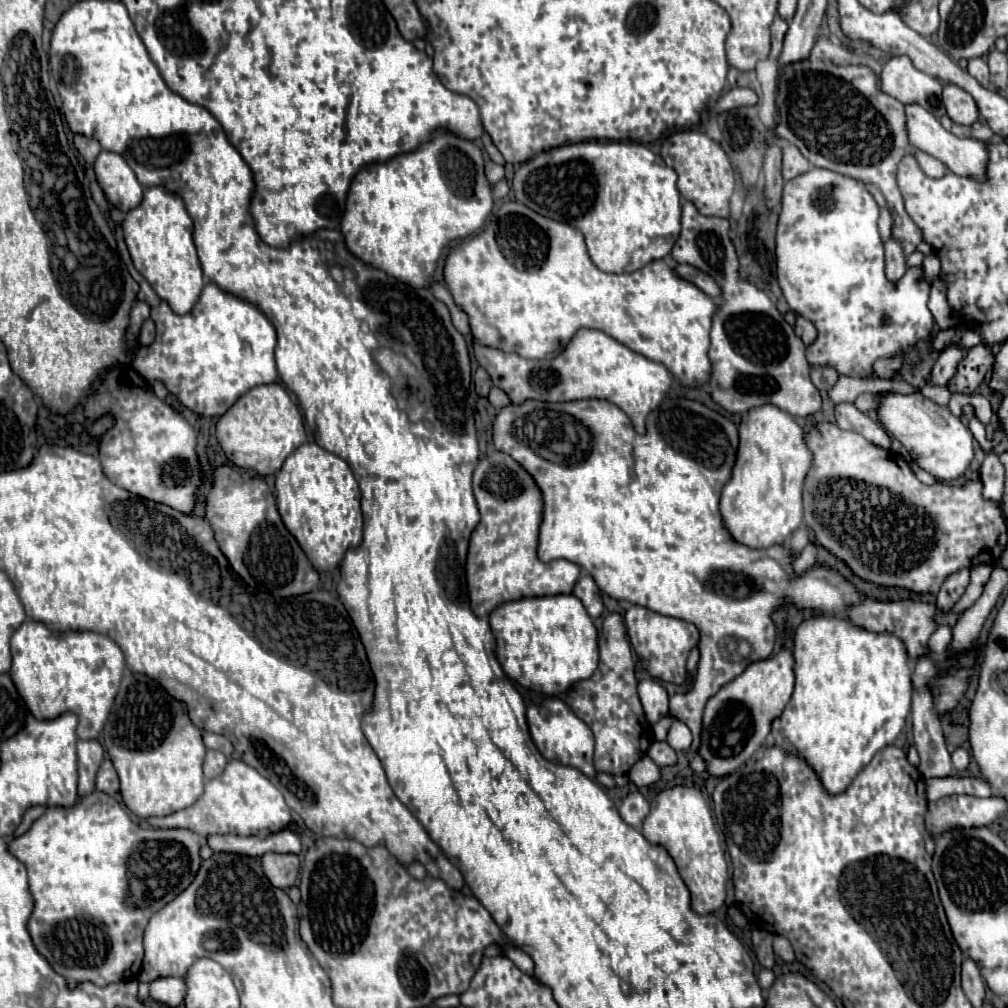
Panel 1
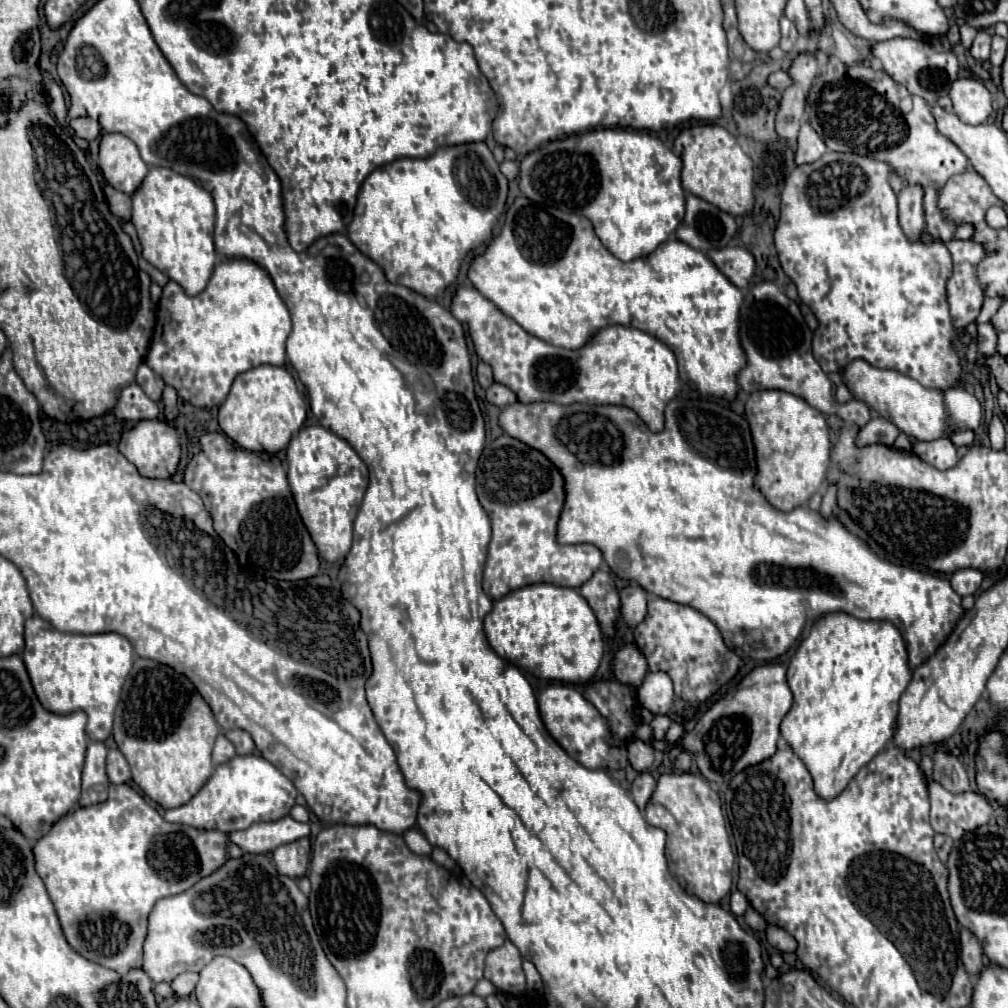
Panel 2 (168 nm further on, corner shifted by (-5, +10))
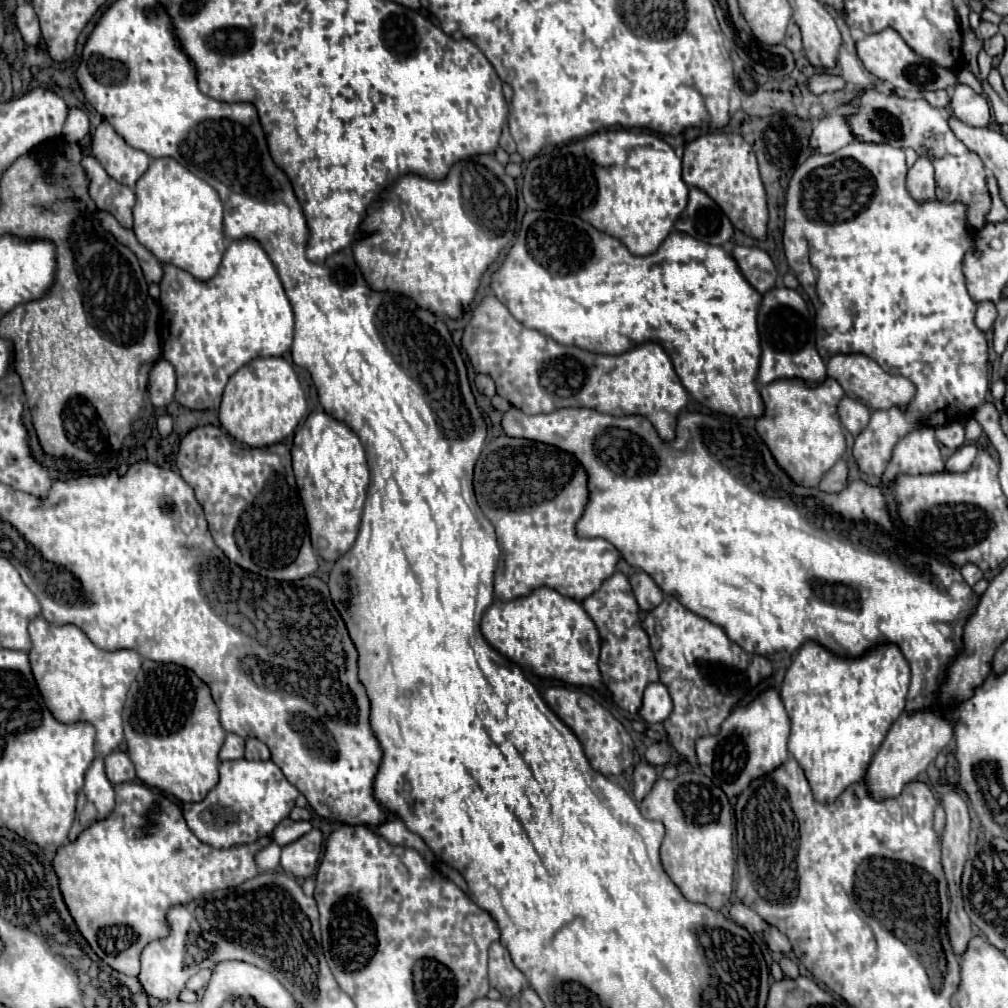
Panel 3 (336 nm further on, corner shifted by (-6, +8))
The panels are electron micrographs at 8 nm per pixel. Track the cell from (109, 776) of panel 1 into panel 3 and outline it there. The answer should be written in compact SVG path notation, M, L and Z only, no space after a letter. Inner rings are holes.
M121 750L111 752L105 758L105 772L111 784L121 784L121 782L131 782L135 780L135 768L129 760L129 756Z

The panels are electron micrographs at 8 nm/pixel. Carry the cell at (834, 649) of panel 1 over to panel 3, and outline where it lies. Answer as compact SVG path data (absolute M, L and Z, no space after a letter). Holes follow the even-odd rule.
M807 642L797 652L781 684L781 700L791 718L789 752L803 768L813 796L819 802L833 802L847 786L861 782L867 766L881 746L887 730L905 710L905 698L909 688L909 666L901 650L893 644L877 646L861 658L847 660L831 654L817 642Z

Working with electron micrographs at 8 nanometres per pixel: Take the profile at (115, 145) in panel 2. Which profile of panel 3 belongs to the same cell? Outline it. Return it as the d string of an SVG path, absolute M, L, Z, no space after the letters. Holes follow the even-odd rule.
M107 120L97 126L91 138L91 152L111 178L129 188L135 186L135 182L143 176L151 162L151 158L143 150L133 150L131 146L127 146Z

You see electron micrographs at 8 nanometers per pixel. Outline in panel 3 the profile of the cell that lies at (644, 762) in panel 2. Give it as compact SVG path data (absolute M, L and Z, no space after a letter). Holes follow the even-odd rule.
M669 594L645 616L643 628L651 638L651 648L659 666L659 680L667 686L673 698L673 712L663 722L667 744L651 744L645 758L649 764L669 764L669 760L665 760L665 750L671 746L679 758L699 770L695 742L707 734L717 734L723 718L731 714L733 706L749 690L753 690L763 678L771 676L773 666L765 656L749 652L745 652L745 660L741 660L743 648L739 644L731 642L719 626L699 618Z

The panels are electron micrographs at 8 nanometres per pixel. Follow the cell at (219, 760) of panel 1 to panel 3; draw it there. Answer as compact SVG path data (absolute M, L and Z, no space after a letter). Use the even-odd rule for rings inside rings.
M227 734L225 744L219 752L219 758L221 760L239 760L239 758L243 758L243 754L245 754L245 740L237 734Z

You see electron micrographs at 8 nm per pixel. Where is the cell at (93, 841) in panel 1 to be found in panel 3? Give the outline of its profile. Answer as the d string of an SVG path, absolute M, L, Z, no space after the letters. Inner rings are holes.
M125 782L115 786L115 808L109 818L95 822L87 828L75 842L69 842L59 848L53 866L61 882L63 900L77 922L79 932L89 942L93 952L107 962L117 972L127 976L139 974L139 954L141 950L157 938L165 938L169 934L167 912L173 906L183 906L201 898L203 894L239 886L249 878L259 874L255 864L255 856L259 850L255 844L243 844L235 848L217 850L205 842L201 842L187 826L181 806L161 794L159 790L151 790L141 782Z

